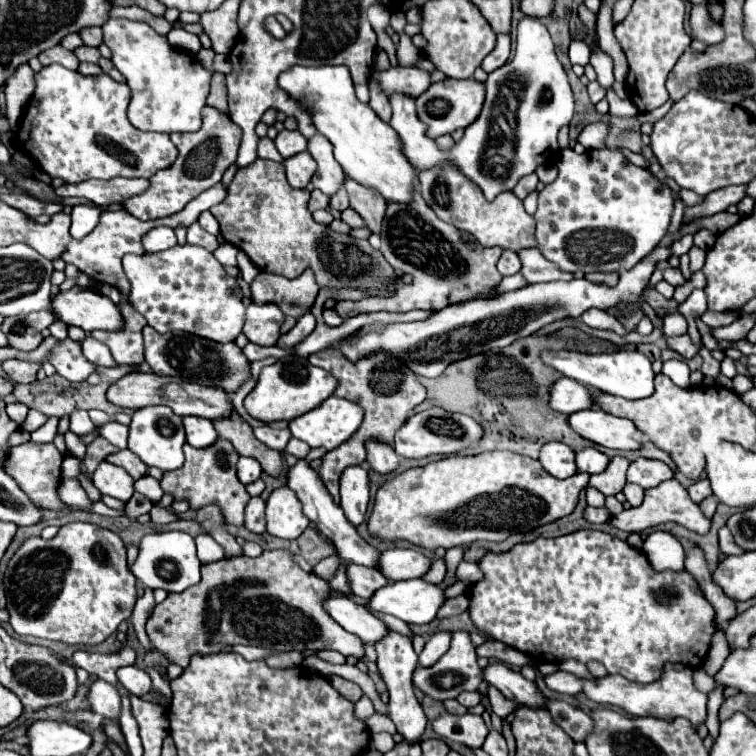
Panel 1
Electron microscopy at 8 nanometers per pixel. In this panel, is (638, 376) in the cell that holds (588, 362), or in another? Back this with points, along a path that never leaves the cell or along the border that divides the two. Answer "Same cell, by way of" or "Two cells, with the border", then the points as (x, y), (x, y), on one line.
Same cell, by way of (613, 368)

